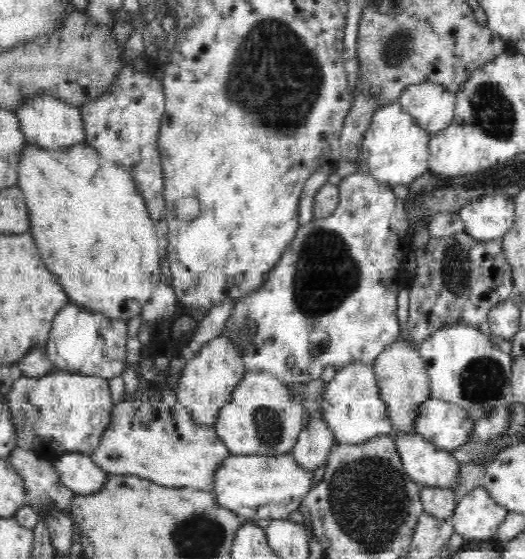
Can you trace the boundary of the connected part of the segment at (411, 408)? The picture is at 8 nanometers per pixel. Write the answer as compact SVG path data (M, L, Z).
M403 339L396 340L377 356L376 362L372 365L381 399L387 404L394 432L412 433L418 408L431 396L430 381L417 346Z

